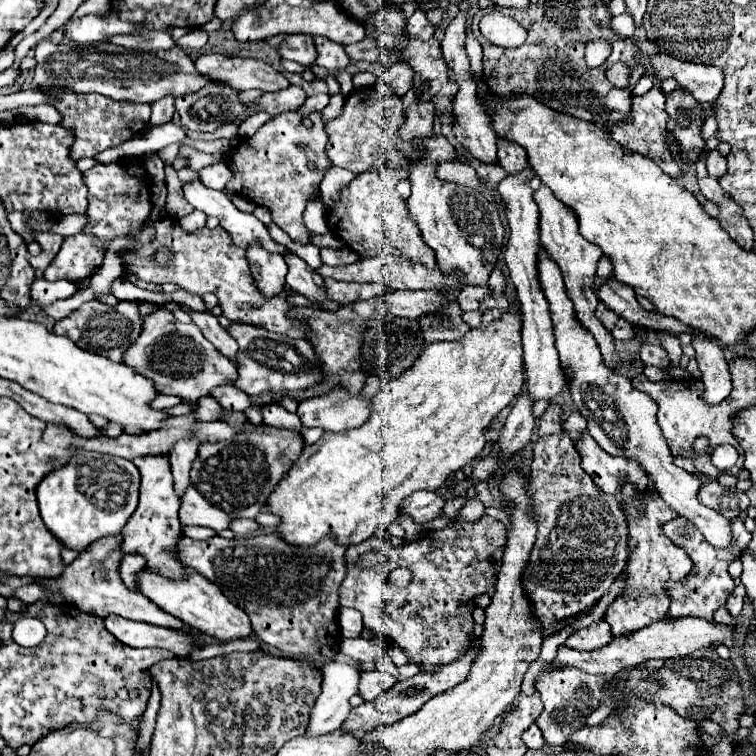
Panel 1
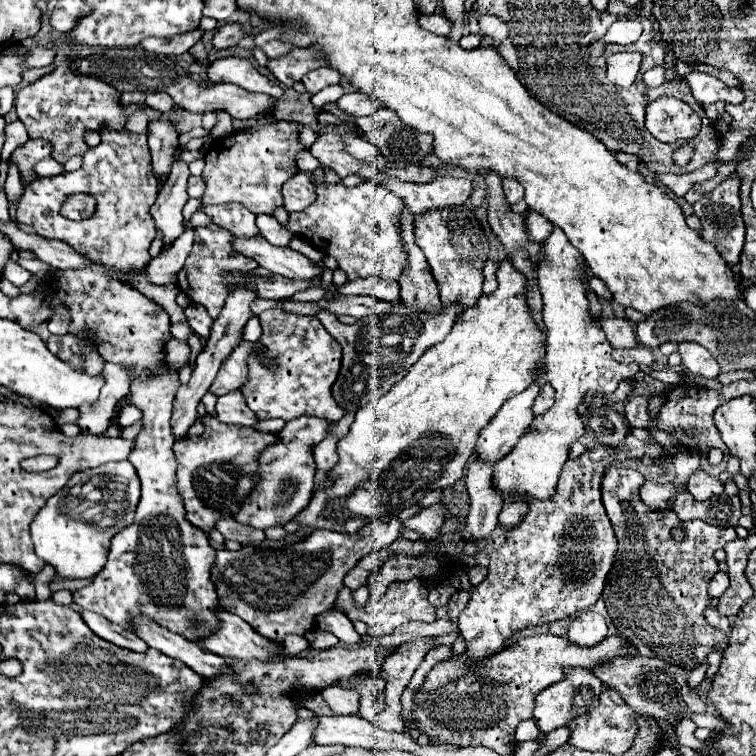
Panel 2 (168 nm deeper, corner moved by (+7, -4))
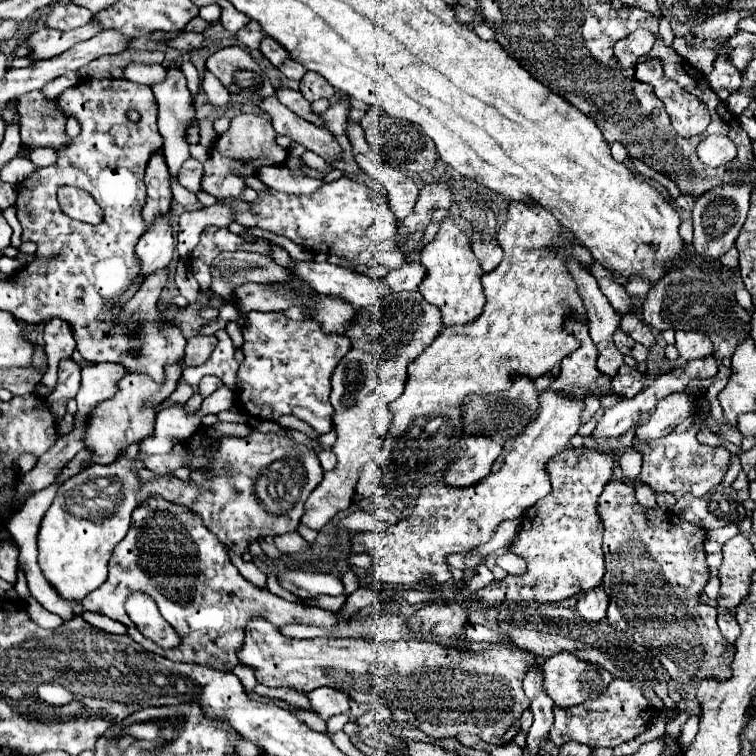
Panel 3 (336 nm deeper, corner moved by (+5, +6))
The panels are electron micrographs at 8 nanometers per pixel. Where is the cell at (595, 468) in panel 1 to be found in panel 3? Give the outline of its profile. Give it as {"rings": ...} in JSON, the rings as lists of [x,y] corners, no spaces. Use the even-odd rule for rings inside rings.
{"rings":[[[610,480],[600,496],[598,514],[604,520],[604,562],[606,574],[602,580],[602,588],[610,594],[608,606],[608,622],[630,634],[636,644],[646,646],[660,658],[662,666],[668,670],[672,680],[686,684],[690,678],[728,678],[730,676],[730,662],[734,658],[734,646],[722,638],[722,632],[716,626],[716,608],[702,604],[698,594],[702,594],[704,586],[710,580],[710,568],[706,564],[706,530],[702,526],[692,526],[690,522],[678,518],[672,512],[660,512],[658,508],[642,506],[636,496],[636,484]]]}

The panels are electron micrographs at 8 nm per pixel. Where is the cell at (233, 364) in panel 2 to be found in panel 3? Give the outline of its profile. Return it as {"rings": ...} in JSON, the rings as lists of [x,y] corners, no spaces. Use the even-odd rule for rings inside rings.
{"rings":[[[204,376],[204,378],[200,380],[200,384],[198,384],[198,392],[206,398],[206,396],[210,396],[212,392],[216,392],[220,386],[222,386],[222,380],[220,380],[218,376]]]}

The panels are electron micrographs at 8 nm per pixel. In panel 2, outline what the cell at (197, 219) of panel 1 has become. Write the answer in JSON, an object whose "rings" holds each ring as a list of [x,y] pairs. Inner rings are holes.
{"rings":[[[186,230],[182,236],[176,238],[176,244],[168,248],[168,252],[162,252],[160,256],[152,258],[148,268],[146,268],[146,278],[150,284],[156,286],[166,286],[166,284],[176,284],[176,274],[184,266],[184,260],[190,254],[194,240],[194,232]]]}

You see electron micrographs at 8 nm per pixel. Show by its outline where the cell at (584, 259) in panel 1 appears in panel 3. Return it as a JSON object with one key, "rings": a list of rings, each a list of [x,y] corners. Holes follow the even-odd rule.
{"rings":[[[574,314],[566,316],[566,330],[576,334],[580,340],[580,348],[574,350],[560,364],[560,376],[552,380],[552,384],[538,398],[538,414],[534,422],[526,426],[518,438],[512,438],[504,444],[502,454],[496,458],[490,474],[478,482],[478,486],[454,488],[436,480],[420,490],[418,504],[414,512],[390,526],[386,532],[360,532],[354,534],[352,552],[368,552],[374,556],[376,564],[370,574],[386,584],[416,588],[416,586],[442,586],[448,582],[448,564],[444,556],[452,552],[474,550],[480,544],[488,542],[492,530],[502,520],[522,518],[524,510],[534,506],[534,502],[542,500],[550,494],[550,476],[546,474],[546,462],[570,448],[570,440],[582,426],[584,404],[574,402],[574,398],[566,398],[566,390],[570,386],[610,386],[612,378],[606,374],[598,374],[598,348],[588,336],[588,324],[578,320]],[[430,574],[428,580],[424,576]]]}

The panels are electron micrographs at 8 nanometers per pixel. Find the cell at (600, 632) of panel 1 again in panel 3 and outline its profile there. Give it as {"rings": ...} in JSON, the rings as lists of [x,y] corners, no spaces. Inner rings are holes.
{"rings":[[[594,588],[576,602],[576,612],[588,622],[600,622],[606,618],[606,606],[608,594],[602,588]]]}

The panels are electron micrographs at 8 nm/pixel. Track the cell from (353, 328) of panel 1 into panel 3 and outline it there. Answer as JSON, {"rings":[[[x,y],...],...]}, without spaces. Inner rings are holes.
{"rings":[[[284,312],[248,314],[244,334],[244,360],[238,370],[238,398],[242,410],[264,420],[278,420],[282,414],[294,414],[310,424],[318,434],[332,430],[330,376],[342,356],[350,350],[350,340],[340,334],[326,334],[320,322],[306,318],[294,322]]]}

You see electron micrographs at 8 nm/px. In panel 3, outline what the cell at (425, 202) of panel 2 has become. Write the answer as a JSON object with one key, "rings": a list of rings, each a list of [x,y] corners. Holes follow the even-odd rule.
{"rings":[[[446,182],[426,184],[418,194],[418,202],[414,206],[414,212],[400,222],[400,226],[402,226],[398,230],[400,236],[406,236],[408,232],[424,230],[430,224],[434,210],[450,210],[452,198],[454,198],[454,192]]]}

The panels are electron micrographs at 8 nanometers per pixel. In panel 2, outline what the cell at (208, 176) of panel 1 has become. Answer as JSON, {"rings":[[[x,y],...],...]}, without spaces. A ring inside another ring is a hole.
{"rings":[[[202,176],[188,178],[188,194],[192,198],[202,198],[202,194],[204,194],[204,178]]]}

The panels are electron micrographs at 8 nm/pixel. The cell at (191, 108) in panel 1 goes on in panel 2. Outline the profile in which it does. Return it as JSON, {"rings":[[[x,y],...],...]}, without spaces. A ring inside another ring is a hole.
{"rings":[[[154,92],[154,94],[146,94],[146,104],[162,114],[170,112],[170,96],[164,92]]]}

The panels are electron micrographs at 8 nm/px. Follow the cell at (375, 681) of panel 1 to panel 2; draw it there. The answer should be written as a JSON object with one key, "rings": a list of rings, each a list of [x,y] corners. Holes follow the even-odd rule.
{"rings":[[[328,686],[320,692],[324,696],[324,702],[326,706],[336,712],[336,714],[342,714],[342,712],[348,712],[348,714],[356,714],[358,708],[360,708],[360,694],[354,690],[354,688],[340,688],[340,686]]]}

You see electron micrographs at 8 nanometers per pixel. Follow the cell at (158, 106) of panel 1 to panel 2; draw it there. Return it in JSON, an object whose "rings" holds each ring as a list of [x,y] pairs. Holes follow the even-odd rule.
{"rings":[[[160,118],[150,124],[148,146],[152,152],[152,172],[158,184],[164,184],[172,164],[172,144],[176,144],[176,132],[166,118]]]}

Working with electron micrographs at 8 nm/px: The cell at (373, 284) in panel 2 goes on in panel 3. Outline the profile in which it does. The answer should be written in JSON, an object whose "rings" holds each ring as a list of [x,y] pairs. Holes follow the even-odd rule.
{"rings":[[[402,264],[398,270],[390,270],[382,282],[390,286],[392,292],[402,292],[402,290],[416,290],[418,284],[424,278],[424,266],[416,264]]]}

